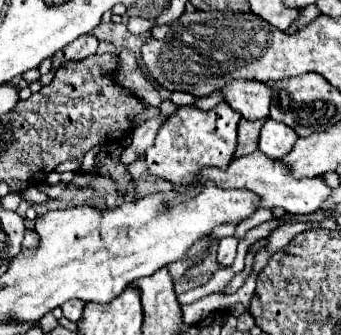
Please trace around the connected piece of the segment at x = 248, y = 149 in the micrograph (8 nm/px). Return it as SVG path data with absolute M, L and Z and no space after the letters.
M240 120L238 122L238 148L236 148L236 158L238 156L246 156L252 154L254 150L258 150L258 138L260 138L260 128L266 120L260 122L248 122L248 120Z

